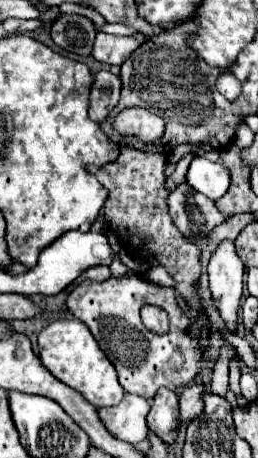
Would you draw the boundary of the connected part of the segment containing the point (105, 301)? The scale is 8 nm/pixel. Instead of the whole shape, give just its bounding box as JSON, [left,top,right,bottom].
[67,275,203,399]

